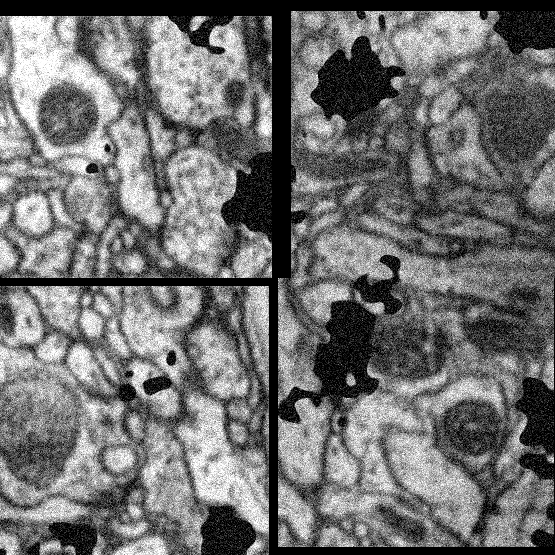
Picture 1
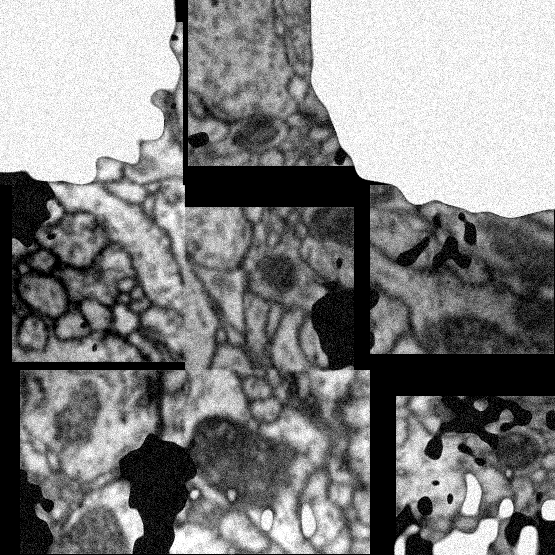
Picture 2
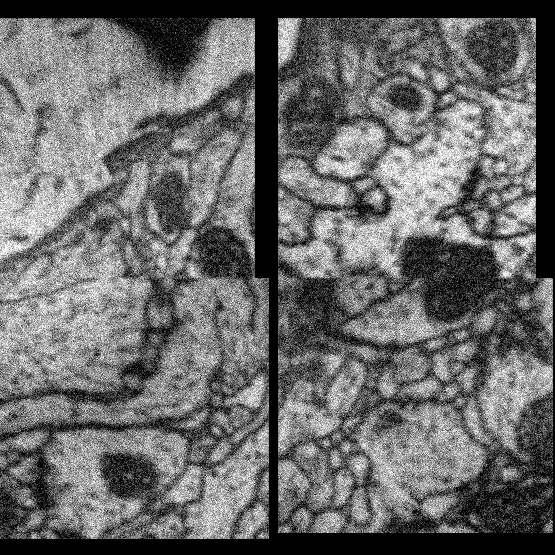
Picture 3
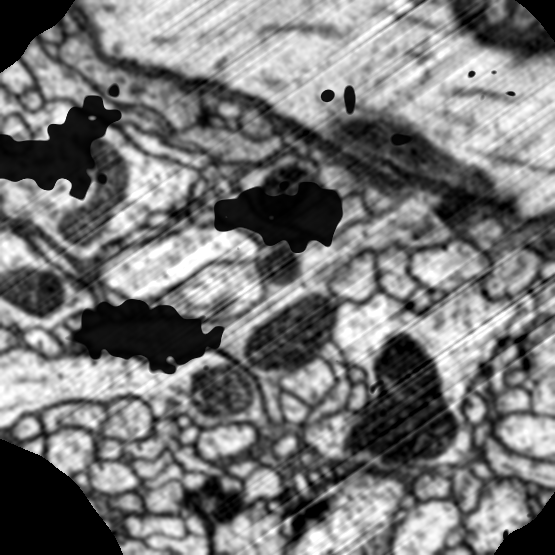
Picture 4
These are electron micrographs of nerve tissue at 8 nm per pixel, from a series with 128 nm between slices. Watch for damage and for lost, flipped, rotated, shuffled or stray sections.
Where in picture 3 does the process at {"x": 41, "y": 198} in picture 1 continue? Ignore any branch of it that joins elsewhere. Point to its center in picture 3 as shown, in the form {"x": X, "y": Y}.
{"x": 258, "y": 514}

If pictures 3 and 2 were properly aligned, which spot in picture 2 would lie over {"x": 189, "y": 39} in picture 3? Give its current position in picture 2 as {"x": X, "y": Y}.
{"x": 546, "y": 218}

